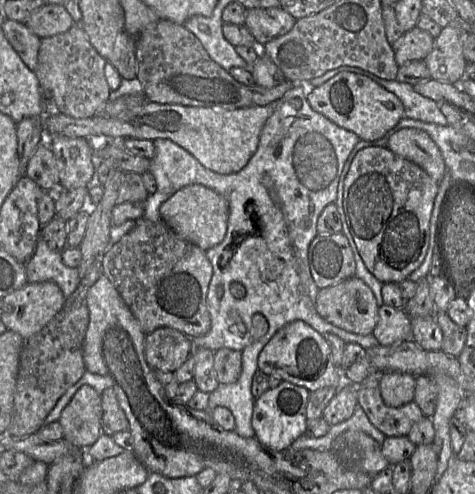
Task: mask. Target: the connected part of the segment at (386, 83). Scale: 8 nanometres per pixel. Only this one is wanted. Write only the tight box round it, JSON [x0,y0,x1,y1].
[309,66,448,125]

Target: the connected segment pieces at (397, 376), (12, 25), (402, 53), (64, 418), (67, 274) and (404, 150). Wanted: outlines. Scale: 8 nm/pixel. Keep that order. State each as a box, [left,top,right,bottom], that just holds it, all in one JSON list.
[[380,371,416,407],[2,18,41,70],[392,26,434,67],[58,386,103,450],[26,238,80,299],[386,129,444,183]]

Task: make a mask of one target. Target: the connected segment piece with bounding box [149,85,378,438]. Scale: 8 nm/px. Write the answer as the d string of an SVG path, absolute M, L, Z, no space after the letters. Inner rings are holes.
M294 85L290 90L288 90L281 99L279 99L277 102L272 105L272 113L266 120L260 136L259 136L259 142L256 151L251 156L249 161L246 163L246 165L239 170L238 172L230 173L230 174L221 174L216 173L212 170L207 169L204 167L197 159L195 159L188 151L186 151L184 148L180 147L179 145L175 144L171 140L168 139L156 139L153 140L153 144L155 147L155 155L150 160L149 165L149 171L152 173L155 181L156 181L156 191L159 191L161 193L164 193L166 195L173 195L176 191L179 189L192 185L192 184L199 184L202 186L205 186L222 197L226 199L226 201L229 204L229 214L234 214L234 221L247 221L247 219L250 219L250 222L253 220L252 227L254 228L254 234L251 231L251 235L249 235L249 238L245 238L243 240L242 236L239 236L238 238L233 238L232 235L225 235L223 240L218 243L217 245L209 248L205 251L207 258L211 262L213 266L213 274L211 281L208 286L207 296L206 296L206 306L207 311L210 318L210 329L209 331L199 337L190 338L193 343L193 347L204 347L207 349L212 350L215 352L216 350L220 348L229 348L235 351L240 352L241 354L241 372L238 377L238 379L231 384L218 384L217 388L209 393L208 397L208 406L207 411L210 411L218 406L223 406L227 409L229 409L234 417L235 425L234 425L234 431L241 437L254 437L254 430L251 424L252 419L252 413L253 413L253 407L255 398L251 393L251 384L252 384L252 378L255 374L255 372L258 370L257 366L257 360L259 353L261 352L262 348L267 344L267 342L274 336L274 334L280 330L282 327L287 325L290 322L300 320L311 326L314 330L319 332L321 335L325 334L334 334L341 338L345 343L356 343L360 345L363 349L369 349L373 346L378 345L378 342L376 338L372 334L368 335L359 335L354 334L351 332L348 332L346 330L340 329L331 323L324 320L316 311L316 298L319 292L319 288L315 284L308 265L308 248L312 240L315 238L315 236L318 235L316 224L317 220L319 218L319 215L323 211L323 209L330 203L334 203L337 197L337 188L338 188L338 182L340 180L341 172L343 170L345 161L347 160L348 156L350 155L353 148L356 146L356 144L359 142L360 138L358 135L356 135L354 132L349 131L347 129L344 129L337 124L333 123L329 119L327 119L322 114L314 111L309 103L306 100L306 97L303 94L303 89L300 85ZM255 314L260 314L263 317L265 317L267 321L267 330L266 333L259 337L254 338L251 335L251 327L252 327L252 318Z

